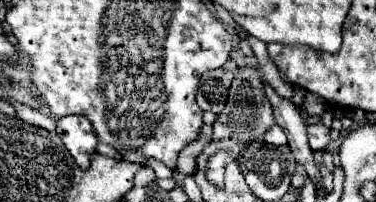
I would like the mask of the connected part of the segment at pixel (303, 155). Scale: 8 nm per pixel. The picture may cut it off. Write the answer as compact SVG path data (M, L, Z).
M266 86L266 96L272 104L272 110L274 110L274 120L276 124L284 130L284 134L288 136L288 146L292 148L292 154L296 158L298 164L304 166L304 170L308 172L308 178L310 180L318 180L322 182L322 176L318 172L318 166L314 164L314 158L312 158L312 150L308 146L308 138L306 138L306 124L302 120L302 114L300 110L288 102L288 100L282 100L270 86Z

